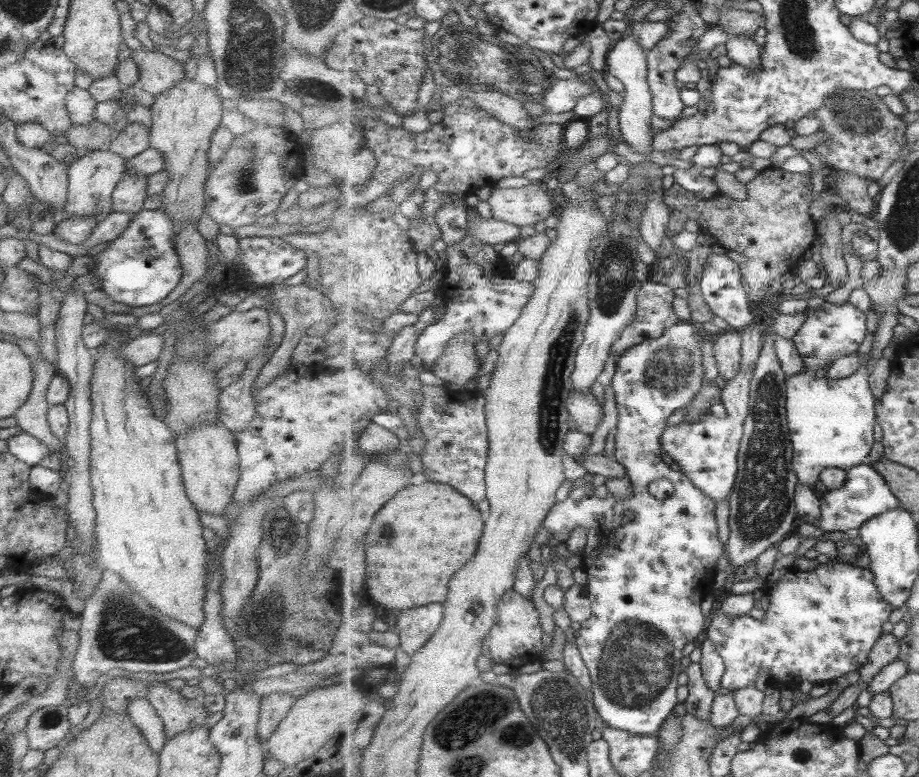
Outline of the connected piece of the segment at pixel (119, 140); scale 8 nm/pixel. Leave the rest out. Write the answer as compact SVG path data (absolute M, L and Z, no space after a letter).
M138 122L126 124L115 133L105 148L123 158L133 158L133 155L150 146L148 131Z

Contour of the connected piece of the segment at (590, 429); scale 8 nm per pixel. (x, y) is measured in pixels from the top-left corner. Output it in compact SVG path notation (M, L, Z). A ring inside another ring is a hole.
M573 389L567 403L574 428L583 434L593 436L603 418L603 406L590 389Z

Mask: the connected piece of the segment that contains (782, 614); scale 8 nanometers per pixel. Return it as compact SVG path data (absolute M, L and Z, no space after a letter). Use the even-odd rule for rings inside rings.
M838 557L835 559L821 560L818 567L811 571L789 569L783 576L781 576L781 579L767 591L769 591L767 592L767 596L770 598L770 606L765 612L766 615L763 621L757 621L749 615L738 617L728 615L723 610L722 603L714 604L714 609L712 610L712 615L709 619L709 625L707 626L707 638L715 642L719 654L726 662L726 672L721 683L722 688L728 689L731 692L749 686L755 687L755 684L757 684L757 677L761 674L761 670L767 670L767 674L769 674L780 687L785 687L793 691L799 688L801 682L808 681L811 684L821 682L827 683L834 681L835 678L841 678L841 676L845 676L845 674L849 674L849 672L859 673L859 670L869 662L869 654L871 654L873 646L877 644L877 640L879 640L881 634L883 634L883 624L889 620L891 612L895 610L895 607L886 598L883 598L882 592L880 591L879 586L877 586L875 575L871 572L871 569L867 570L859 566L853 566L852 564L845 564L841 562Z

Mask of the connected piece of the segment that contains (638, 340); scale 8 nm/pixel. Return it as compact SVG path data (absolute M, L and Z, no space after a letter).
M654 281L643 283L638 292L638 317L613 346L612 356L616 363L633 346L661 338L670 326L680 321L673 310L673 300L673 288Z

